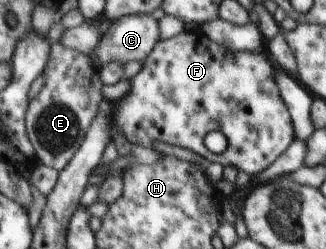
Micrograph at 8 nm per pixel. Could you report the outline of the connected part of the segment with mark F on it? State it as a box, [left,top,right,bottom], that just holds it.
[112,27,296,175]

